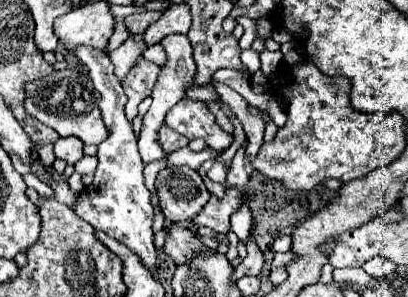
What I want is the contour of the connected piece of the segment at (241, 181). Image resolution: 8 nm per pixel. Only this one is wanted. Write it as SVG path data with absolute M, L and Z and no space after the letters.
M246 146L237 150L232 160L230 171L227 174L227 182L230 185L234 185L240 189L244 189L249 181L249 175L244 167L245 149Z

